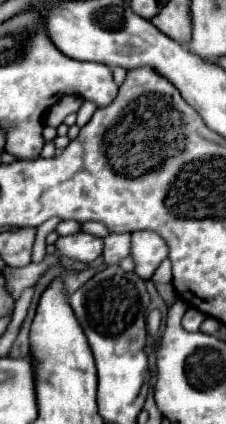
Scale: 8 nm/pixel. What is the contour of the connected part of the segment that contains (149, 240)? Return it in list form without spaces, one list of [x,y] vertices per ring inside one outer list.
[[[142,230],[142,232],[132,234],[132,254],[130,256],[134,258],[134,271],[142,278],[150,279],[151,272],[156,270],[158,264],[168,256],[168,248],[162,236],[150,230]]]

